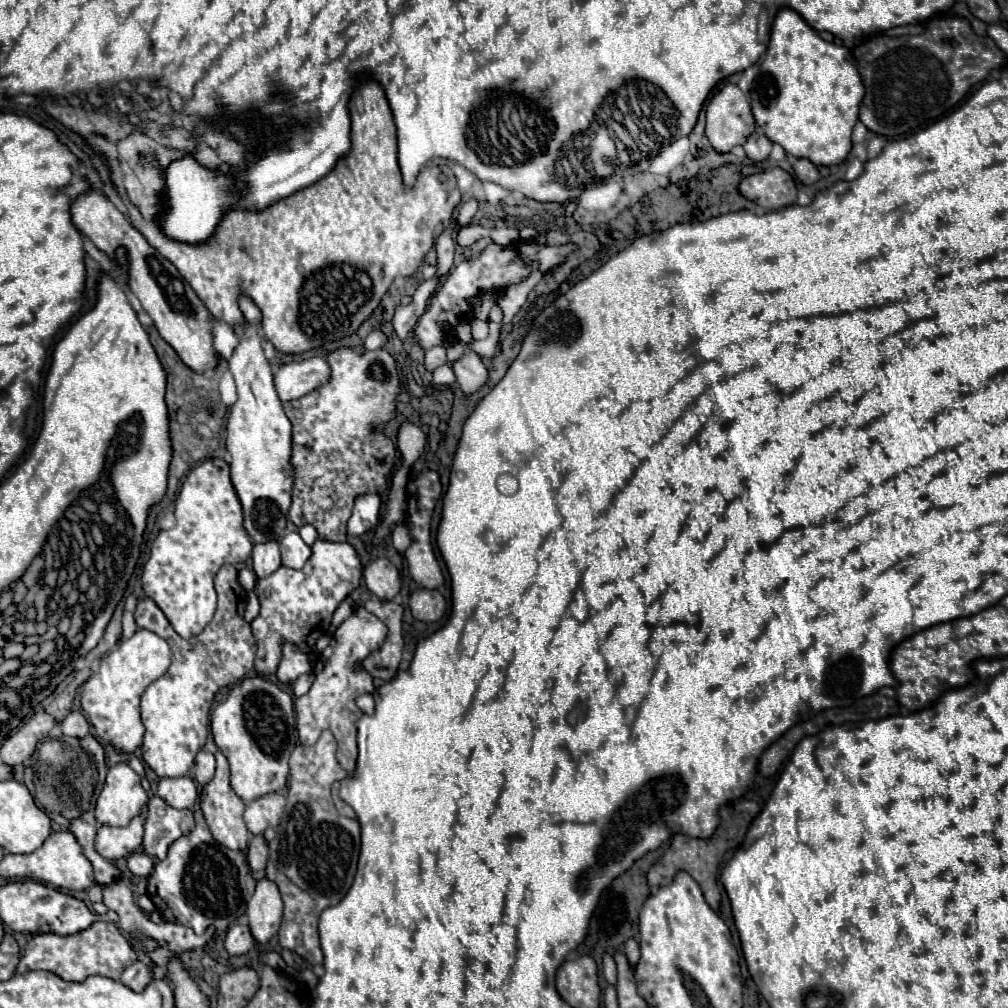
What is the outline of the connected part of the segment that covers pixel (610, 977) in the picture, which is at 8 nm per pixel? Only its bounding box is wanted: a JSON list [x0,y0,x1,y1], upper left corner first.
[603,954,617,986]

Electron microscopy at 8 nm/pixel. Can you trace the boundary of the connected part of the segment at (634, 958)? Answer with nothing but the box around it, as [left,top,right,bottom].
[623,938,641,968]

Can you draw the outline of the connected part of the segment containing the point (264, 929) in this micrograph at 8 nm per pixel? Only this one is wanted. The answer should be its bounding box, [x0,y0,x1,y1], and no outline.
[247,880,283,944]

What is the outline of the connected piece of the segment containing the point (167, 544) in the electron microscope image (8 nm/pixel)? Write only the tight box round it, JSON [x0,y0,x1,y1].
[141,458,253,638]

